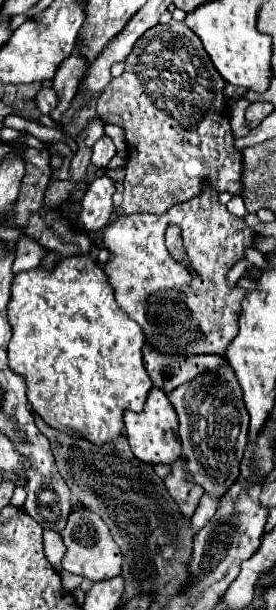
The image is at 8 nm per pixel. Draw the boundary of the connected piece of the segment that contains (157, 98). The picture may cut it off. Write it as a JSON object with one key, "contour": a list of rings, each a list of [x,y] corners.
{"contour":[[[170,20],[168,24],[158,24],[138,38],[130,56],[126,58],[124,74],[112,78],[98,98],[98,114],[104,122],[124,128],[130,154],[124,178],[124,202],[120,208],[114,206],[110,222],[114,222],[120,214],[164,214],[170,206],[198,196],[204,180],[208,180],[218,192],[242,192],[242,154],[234,150],[230,120],[224,112],[224,86],[226,82],[212,66],[200,38],[184,22]]]}

